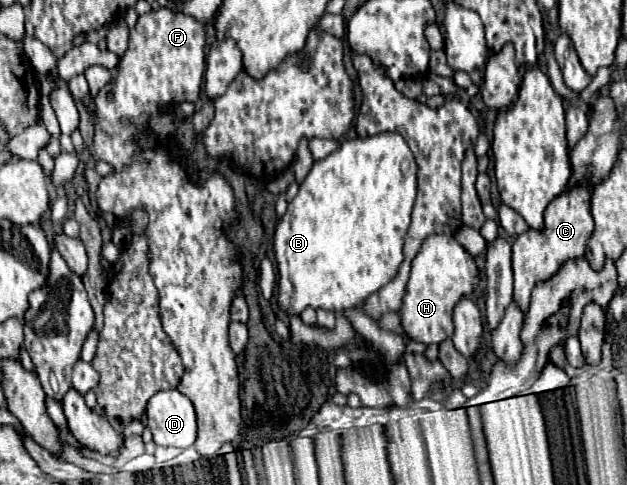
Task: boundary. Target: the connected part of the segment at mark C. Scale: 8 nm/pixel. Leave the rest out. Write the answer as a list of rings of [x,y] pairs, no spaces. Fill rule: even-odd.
[[[576,186],[570,192],[562,192],[544,214],[544,230],[528,230],[520,234],[512,244],[512,272],[514,272],[514,302],[522,310],[528,312],[530,292],[538,282],[550,280],[564,262],[582,258],[586,252],[586,242],[594,230],[594,220],[590,216],[590,190],[584,186]]]

